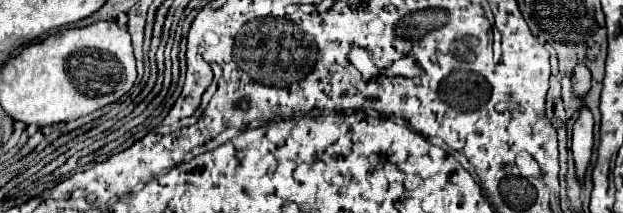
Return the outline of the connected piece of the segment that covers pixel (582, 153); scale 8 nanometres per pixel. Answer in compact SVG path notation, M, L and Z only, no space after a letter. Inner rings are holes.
M582 109L578 121L574 123L574 135L572 135L572 151L580 183L584 181L584 171L592 155L592 145L594 145L594 119L588 109Z

